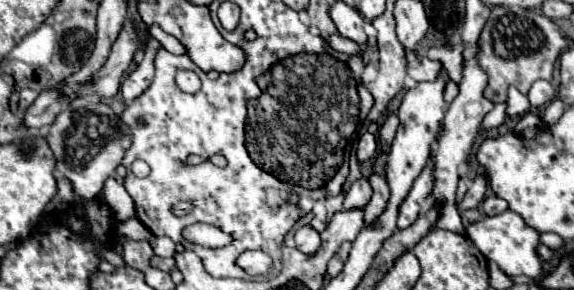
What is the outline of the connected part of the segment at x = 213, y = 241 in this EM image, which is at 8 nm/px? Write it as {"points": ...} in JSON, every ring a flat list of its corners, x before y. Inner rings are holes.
{"points":[[208,223,188,225,184,229,184,239,188,239,190,243,198,243,202,247,226,247,234,241,228,233,224,233,222,229,218,229,214,225,208,225]]}

